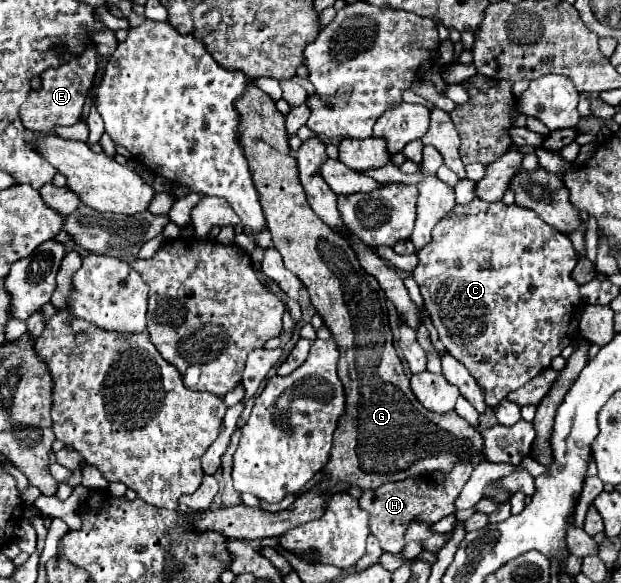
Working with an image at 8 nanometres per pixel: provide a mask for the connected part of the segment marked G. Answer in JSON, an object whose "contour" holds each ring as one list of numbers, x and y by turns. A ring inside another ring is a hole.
{"contour":[[249,85,245,97,237,103,237,111,243,115,243,149,251,165,253,183,261,195,273,245,281,253,285,267,303,281,313,307,331,331,339,349,339,379,345,389,345,413,335,429,329,461,321,469,321,483,301,493,289,509,279,513,235,505,219,511,205,511,201,517,193,519,197,531,221,529,229,539,263,539,281,537,293,527,319,519,325,513,327,501,333,497,327,489,339,483,349,483,351,487,367,491,431,471,449,473,459,461,473,461,477,455,483,459,483,435,455,411,433,413,413,395,401,359,393,347,387,321,387,297,379,283,361,269,349,243,309,207,299,183,297,161,287,143,285,115,277,111,275,101]]}

